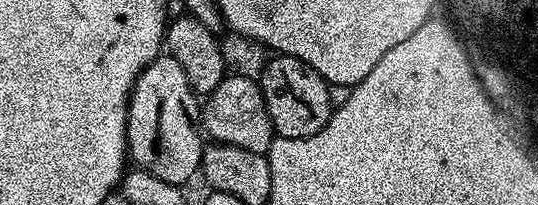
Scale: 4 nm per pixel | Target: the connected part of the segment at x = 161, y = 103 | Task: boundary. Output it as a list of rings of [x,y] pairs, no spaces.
[[[159,55],[150,62],[148,68],[136,79],[134,90],[130,93],[130,103],[127,105],[126,110],[128,111],[128,119],[126,120],[126,147],[129,160],[133,162],[137,168],[156,175],[156,179],[164,179],[164,183],[172,183],[179,187],[185,186],[185,181],[192,180],[194,173],[196,177],[196,174],[202,167],[202,150],[204,148],[204,133],[200,128],[200,101],[193,87],[188,83],[188,75],[184,75],[184,70],[180,67],[180,63],[176,63],[176,59],[172,59],[168,55]]]

